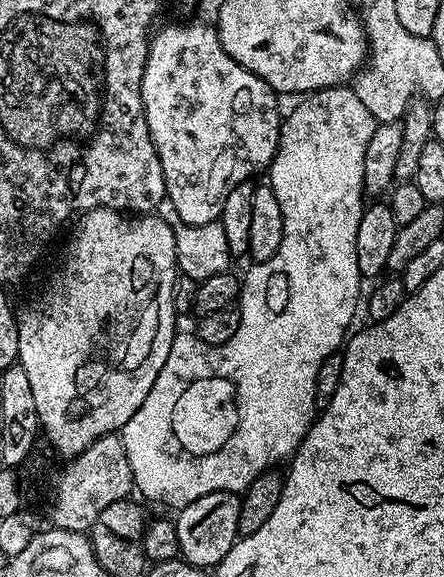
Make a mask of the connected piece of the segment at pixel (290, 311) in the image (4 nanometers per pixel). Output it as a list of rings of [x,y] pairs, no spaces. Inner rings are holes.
[[[347,84],[335,85],[333,89],[321,89],[301,101],[304,102],[285,119],[284,126],[280,129],[280,142],[277,143],[276,149],[274,148],[272,163],[266,173],[267,184],[271,185],[274,195],[278,195],[278,203],[282,207],[282,219],[284,220],[282,243],[270,259],[255,262],[251,266],[253,268],[252,278],[241,284],[238,298],[240,314],[238,331],[234,331],[233,337],[221,345],[202,343],[192,331],[177,332],[170,347],[170,355],[166,355],[166,363],[162,363],[162,371],[158,371],[158,379],[154,379],[154,387],[150,387],[150,395],[146,395],[142,407],[134,411],[134,415],[126,422],[122,430],[126,459],[130,459],[132,484],[135,492],[137,494],[140,492],[145,497],[143,498],[145,502],[161,501],[164,505],[173,505],[173,510],[179,511],[184,506],[194,503],[194,499],[202,499],[202,495],[210,495],[214,491],[230,491],[240,495],[250,487],[250,483],[254,483],[254,479],[258,479],[258,475],[279,466],[279,461],[287,462],[308,434],[308,429],[318,413],[316,403],[318,367],[322,367],[325,359],[345,344],[353,328],[351,327],[352,316],[356,313],[356,304],[359,301],[361,304],[362,301],[362,293],[360,297],[362,278],[358,271],[358,259],[356,258],[358,223],[366,208],[362,163],[366,159],[366,143],[370,143],[370,135],[374,135],[378,122],[371,113],[366,111],[365,104],[358,99],[354,89]]]

